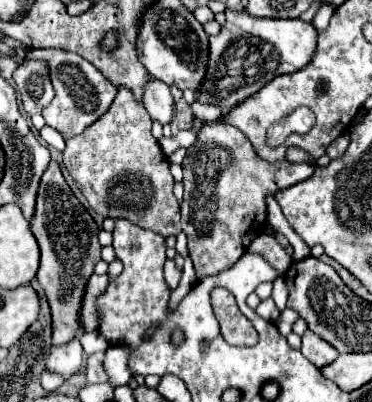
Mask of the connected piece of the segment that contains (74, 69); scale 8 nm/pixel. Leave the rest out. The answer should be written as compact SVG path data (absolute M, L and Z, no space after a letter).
M31 49L27 51L25 59L45 61L49 67L49 77L55 89L55 99L47 109L43 109L43 117L49 127L57 129L63 139L71 139L85 131L93 121L97 121L113 103L117 89L111 85L87 59L77 53L63 51L63 49Z

